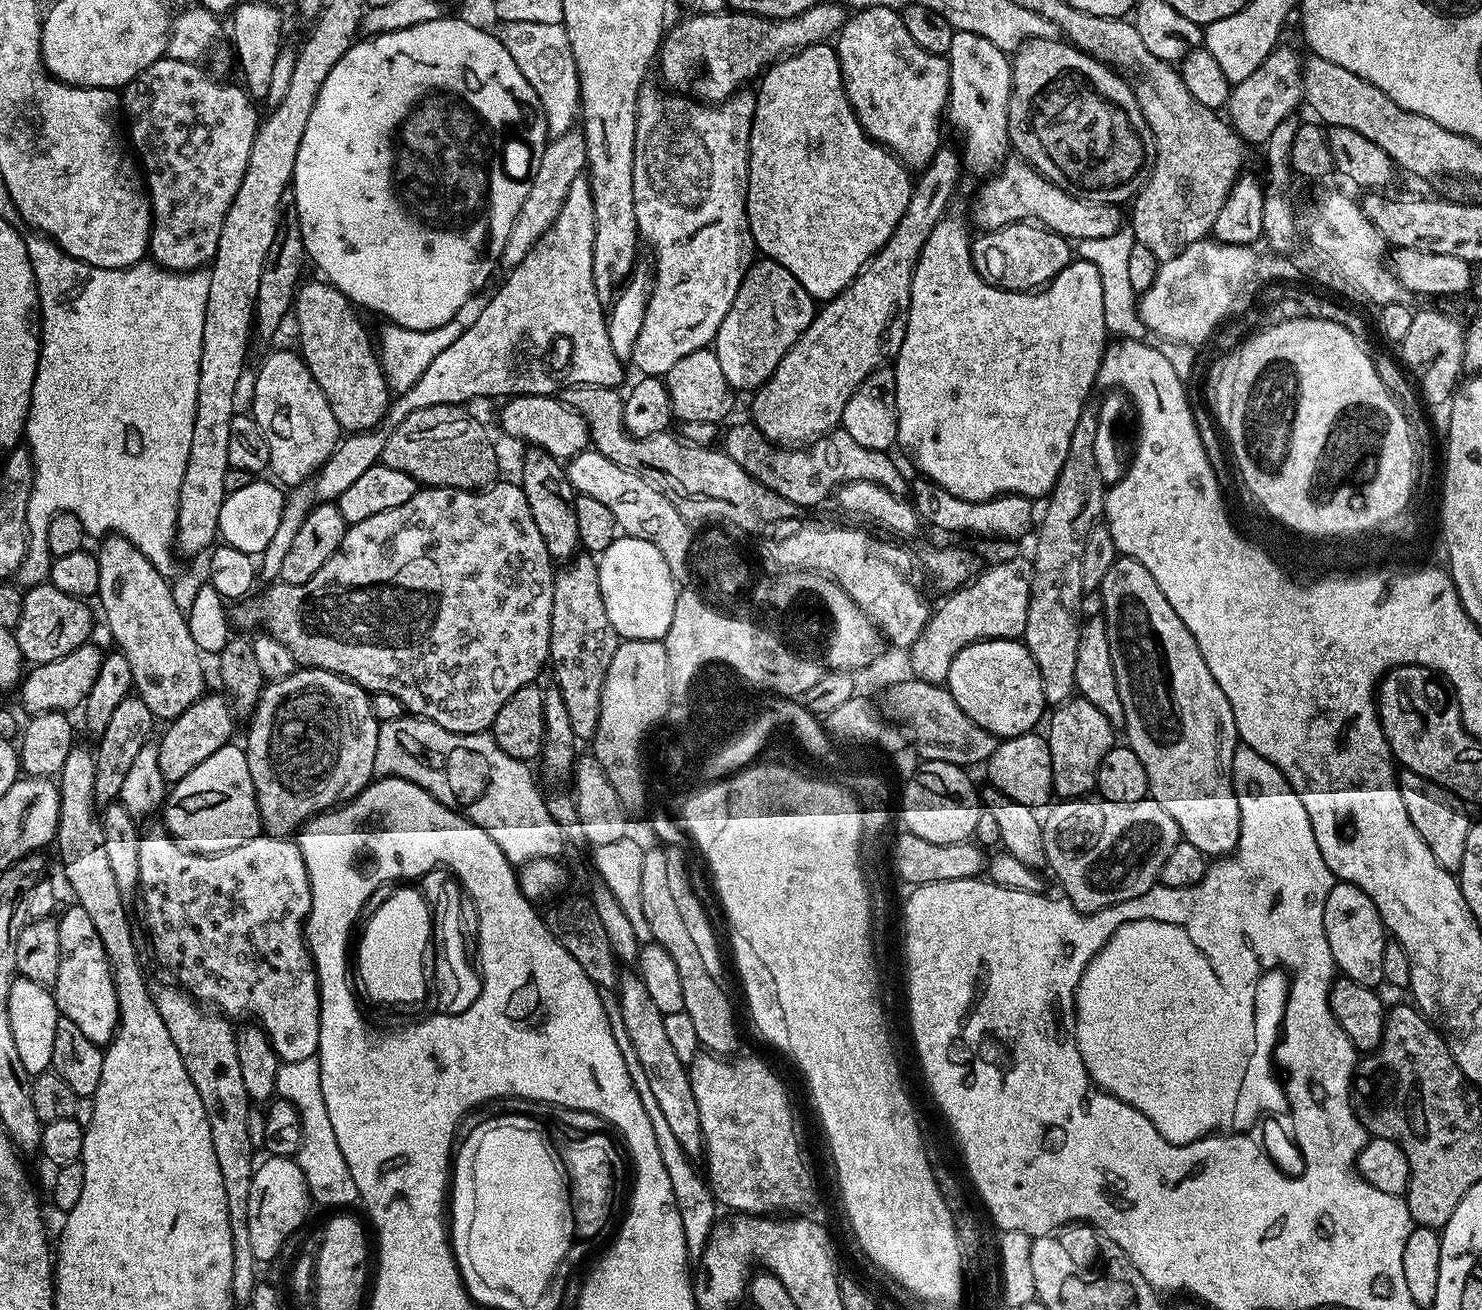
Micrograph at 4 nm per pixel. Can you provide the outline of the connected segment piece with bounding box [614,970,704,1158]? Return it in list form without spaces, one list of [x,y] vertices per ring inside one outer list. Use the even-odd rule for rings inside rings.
[[[636,970],[621,971],[614,991],[617,1000],[620,1001],[622,1023],[626,1026],[626,1034],[630,1034],[630,1042],[638,1054],[638,1062],[646,1074],[650,1091],[654,1093],[654,1099],[658,1102],[662,1115],[670,1125],[670,1131],[674,1134],[674,1138],[678,1138],[678,1146],[682,1146],[682,1150],[689,1158],[699,1157],[704,1151],[704,1139],[702,1126],[698,1122],[698,1106],[694,1102],[694,1090],[690,1086],[688,1068],[680,1061],[680,1056],[676,1053],[676,1044],[672,1041],[667,1026],[664,1025],[666,1016],[654,1006],[654,1001]]]

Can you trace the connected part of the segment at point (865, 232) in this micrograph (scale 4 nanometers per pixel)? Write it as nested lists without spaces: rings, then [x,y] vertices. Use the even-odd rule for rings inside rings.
[[[831,43],[811,44],[798,52],[793,52],[791,56],[777,60],[759,77],[759,84],[760,88],[755,89],[756,109],[748,143],[748,195],[746,197],[748,225],[757,249],[767,259],[777,260],[787,272],[794,274],[794,278],[810,293],[813,301],[827,302],[834,299],[842,290],[846,290],[846,286],[850,286],[852,279],[868,265],[876,252],[882,250],[886,242],[890,242],[898,222],[902,222],[902,214],[906,214],[906,206],[910,206],[914,180],[913,177],[908,177],[911,176],[909,169],[905,168],[896,156],[893,156],[883,144],[871,140],[864,132],[852,108],[852,103],[848,101],[844,79],[840,73],[840,63],[836,57],[835,47]]]

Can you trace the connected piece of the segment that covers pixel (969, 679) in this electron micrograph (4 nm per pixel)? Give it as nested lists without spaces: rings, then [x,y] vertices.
[[[1019,639],[977,640],[966,646],[950,662],[946,687],[960,709],[997,738],[1023,736],[1045,719],[1042,678],[1030,650]]]

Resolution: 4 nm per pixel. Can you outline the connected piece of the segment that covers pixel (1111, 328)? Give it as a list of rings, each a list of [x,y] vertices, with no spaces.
[[[1124,226],[1107,238],[1084,239],[1076,246],[1077,255],[1097,267],[1102,279],[1103,318],[1105,329],[1115,337],[1127,340],[1144,340],[1147,337],[1147,325],[1140,320],[1138,293],[1131,285],[1128,276],[1128,261],[1135,244],[1131,227]]]

